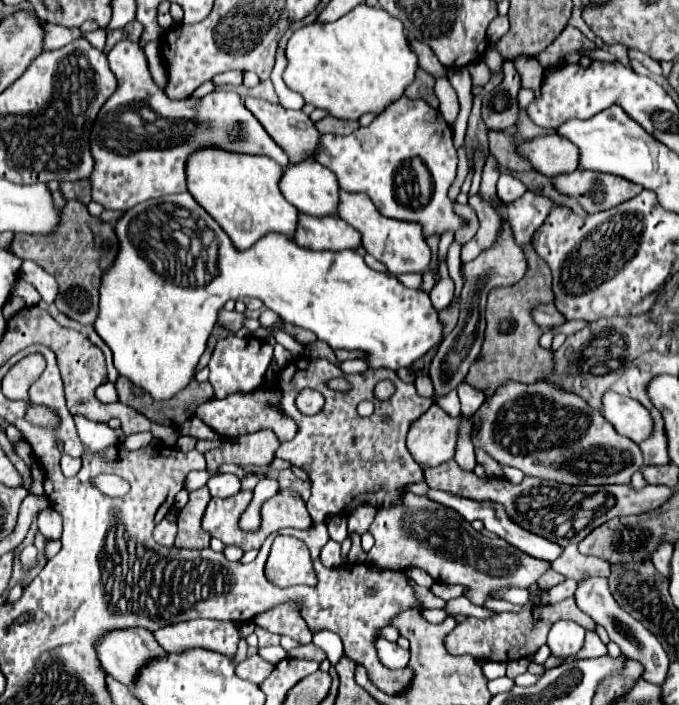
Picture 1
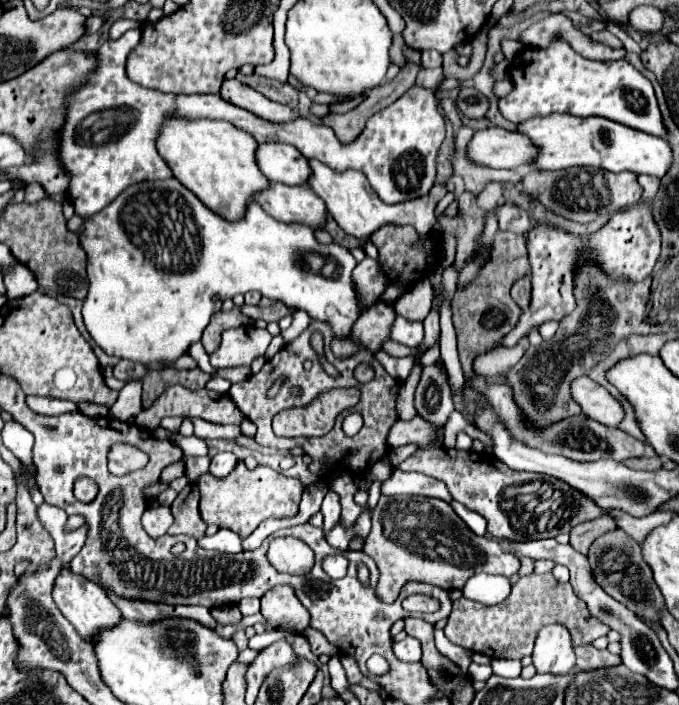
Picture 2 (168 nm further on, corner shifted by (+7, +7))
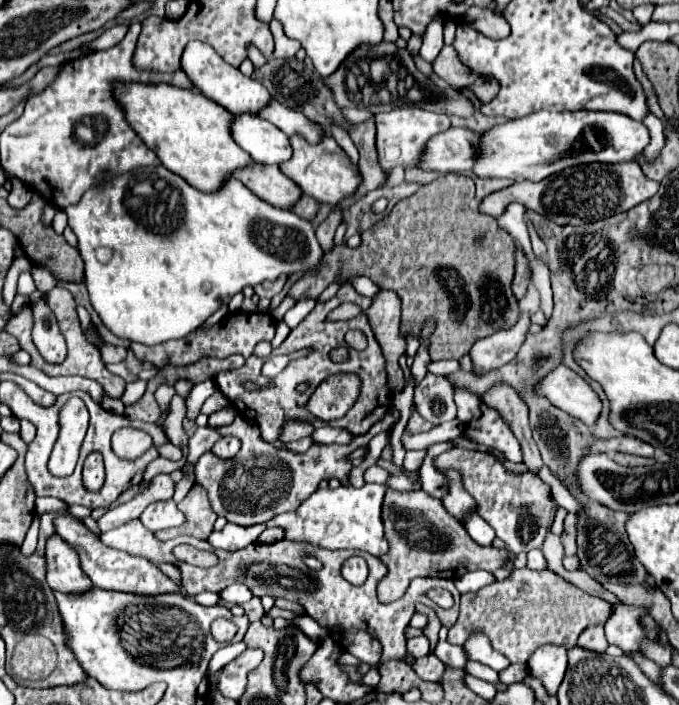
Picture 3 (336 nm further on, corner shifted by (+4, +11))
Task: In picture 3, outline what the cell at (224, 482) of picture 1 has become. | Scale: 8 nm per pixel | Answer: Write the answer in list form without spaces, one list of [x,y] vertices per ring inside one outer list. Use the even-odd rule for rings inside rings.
[[[223,436],[221,440],[215,442],[215,446],[213,446],[211,450],[213,450],[213,454],[217,454],[219,458],[229,460],[229,458],[233,458],[233,456],[239,452],[239,448],[241,448],[239,438],[235,438],[235,436]]]

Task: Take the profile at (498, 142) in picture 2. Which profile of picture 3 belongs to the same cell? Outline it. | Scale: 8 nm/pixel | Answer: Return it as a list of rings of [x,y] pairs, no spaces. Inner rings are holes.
[[[449,128],[447,132],[435,134],[423,148],[417,168],[437,172],[465,172],[473,168],[477,160],[479,134],[465,128]]]

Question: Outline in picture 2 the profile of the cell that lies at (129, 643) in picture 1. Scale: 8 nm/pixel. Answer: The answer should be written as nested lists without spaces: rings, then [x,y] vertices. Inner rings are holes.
[[[64,568],[56,578],[54,602],[58,604],[60,612],[68,618],[68,622],[76,628],[76,632],[90,644],[96,638],[96,632],[100,632],[100,628],[112,626],[116,624],[116,620],[122,620],[120,612],[116,612],[116,606],[108,602],[108,596],[104,596],[104,592],[94,582],[84,580],[84,576],[74,574],[68,568]]]

